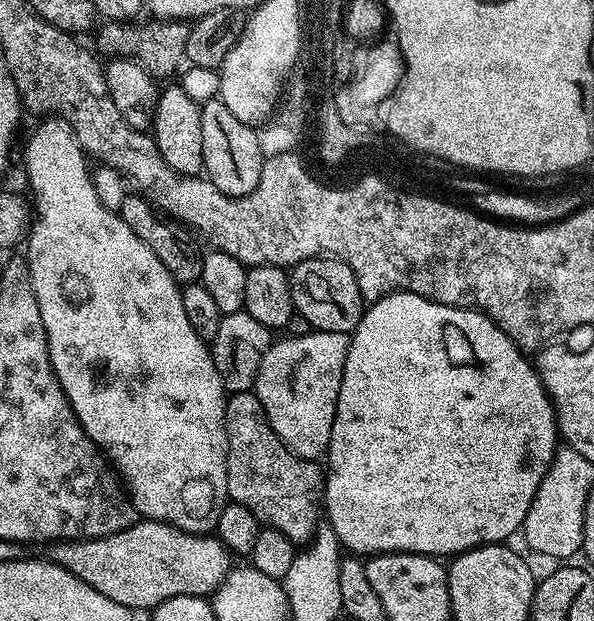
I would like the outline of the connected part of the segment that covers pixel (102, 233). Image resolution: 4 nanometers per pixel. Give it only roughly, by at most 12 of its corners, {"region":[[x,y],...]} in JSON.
{"region":[[26,143],[52,369],[142,519],[213,532],[228,392],[182,287]]}

